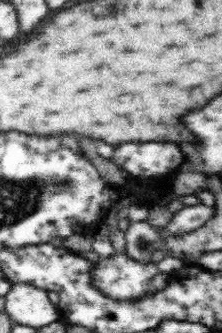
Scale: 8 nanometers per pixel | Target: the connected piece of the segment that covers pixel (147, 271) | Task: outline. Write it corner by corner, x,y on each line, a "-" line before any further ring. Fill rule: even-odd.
116,252
111,257
100,258
95,262
93,269
89,272
93,285
114,300
138,300
148,294
150,280
160,273
156,264
152,262
142,263
136,259
128,258
126,254

